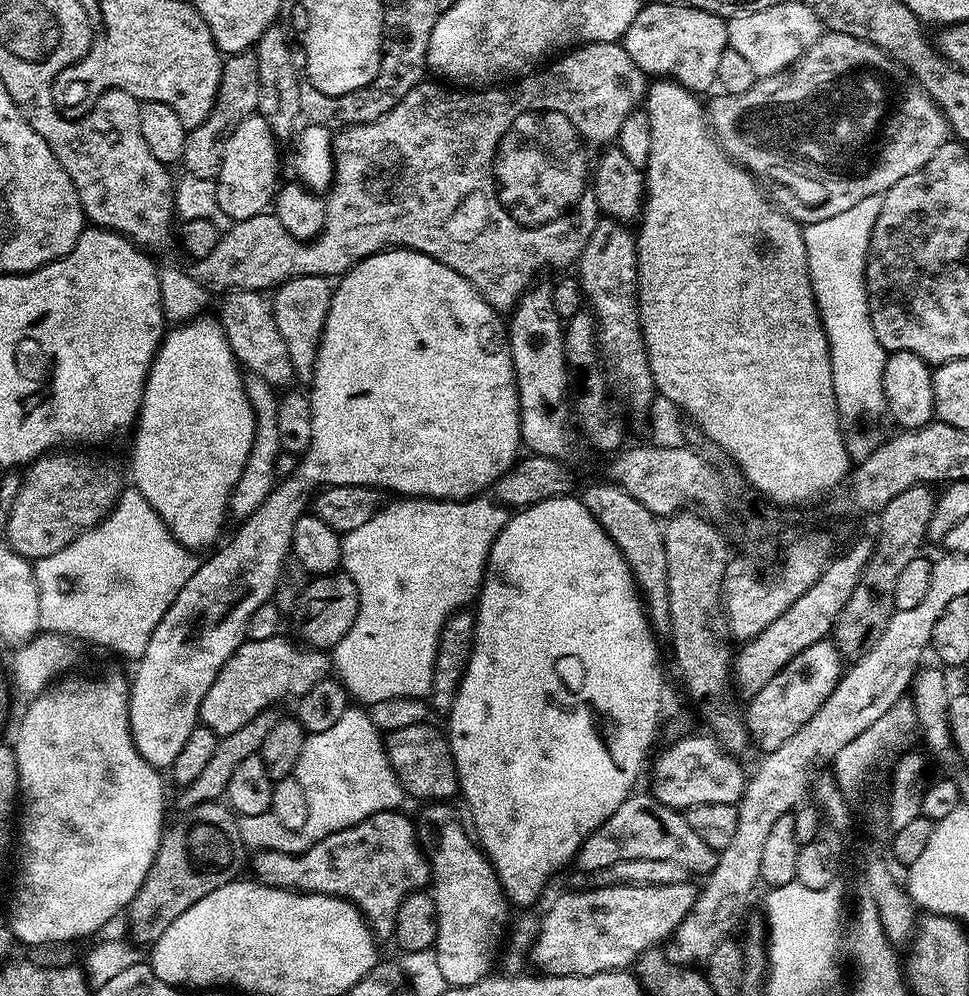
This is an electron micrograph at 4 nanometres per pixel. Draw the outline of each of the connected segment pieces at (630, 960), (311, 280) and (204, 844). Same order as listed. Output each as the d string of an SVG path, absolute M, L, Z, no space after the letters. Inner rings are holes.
M683 880L682 882L674 882L673 884L641 884L639 882L607 882L601 888L584 888L581 892L564 892L552 904L552 909L545 914L544 920L539 921L536 939L532 942L530 956L536 959L537 969L543 970L545 973L554 976L589 976L598 972L614 972L617 970L627 969L629 966L635 965L645 952L653 949L659 940L667 941L675 932L676 927L684 921L686 914L690 910L690 906L694 906L696 901L697 885L692 882Z
M299 276L293 280L287 280L275 289L271 297L270 305L274 322L278 326L278 334L290 350L290 362L293 373L300 376L304 382L311 381L312 368L316 365L316 355L320 349L322 330L326 326L326 314L332 301L333 285L326 276Z
M220 800L202 802L187 809L183 815L181 820L176 820L173 824L171 821L165 827L154 862L150 866L138 894L134 894L132 903L126 909L128 928L132 931L133 936L131 939L137 945L151 946L155 944L158 938L162 938L162 934L166 934L166 926L170 926L170 922L174 922L174 918L178 918L178 914L186 914L186 910L190 906L194 906L194 902L206 898L206 894L218 890L218 886L226 886L231 880L237 879L243 873L240 871L246 868L246 856L244 860L246 849L240 833L240 821L227 803Z

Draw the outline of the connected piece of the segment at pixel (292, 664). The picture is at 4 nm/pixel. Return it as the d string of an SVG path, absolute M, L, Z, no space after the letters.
M284 634L261 640L245 639L236 653L224 663L210 690L206 690L199 723L216 733L217 737L234 734L234 730L246 726L246 722L253 720L259 712L273 707L277 703L275 700L304 696L310 686L325 679L330 672L329 657L327 660L323 651L292 640L287 640Z

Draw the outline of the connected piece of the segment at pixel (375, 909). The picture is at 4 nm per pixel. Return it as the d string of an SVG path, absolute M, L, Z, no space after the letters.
M393 810L367 816L349 828L338 830L305 852L256 852L251 857L255 879L271 888L290 888L298 892L324 892L351 900L368 921L377 937L391 937L396 930L398 906L411 892L421 891L429 883L430 865L420 846L413 817Z

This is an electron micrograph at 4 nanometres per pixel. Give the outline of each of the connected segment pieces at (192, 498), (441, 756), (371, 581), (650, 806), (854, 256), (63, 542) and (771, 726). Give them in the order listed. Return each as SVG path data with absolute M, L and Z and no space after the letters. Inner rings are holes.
M204 314L173 328L176 329L160 341L144 384L140 415L134 425L136 437L132 440L131 483L154 506L182 547L211 549L221 539L224 515L227 517L230 512L232 488L242 478L255 440L255 412L245 392L245 377L240 377L242 365L228 344L219 319L211 320Z
M432 722L402 726L400 730L387 733L384 740L384 751L388 753L388 761L396 777L409 797L417 796L420 802L444 802L448 796L457 795L458 781L456 778L456 763L452 761L452 748L448 745L448 737L432 725Z
M396 498L393 504L385 503L377 508L368 522L358 526L358 530L350 530L342 536L342 568L348 577L358 586L358 618L354 618L354 626L338 642L334 649L334 672L341 684L348 690L353 701L364 706L371 706L374 702L382 702L394 695L419 695L429 693L434 678L434 658L438 650L438 638L446 618L457 610L464 610L479 597L480 585L484 582L484 570L488 566L488 555L498 538L498 534L508 525L510 512L505 505L489 498L469 498L466 500L433 500L431 498Z
M651 794L636 795L628 795L622 806L618 806L618 810L614 810L614 814L598 826L598 830L588 835L576 854L575 867L580 867L584 872L600 872L603 868L605 871L616 864L625 864L627 860L662 858L663 861L686 866L689 874L707 874L714 870L717 849L708 846L705 839L692 829L681 809L666 806Z
M883 195L862 198L862 202L850 206L850 210L842 210L842 214L834 214L834 218L822 218L822 222L803 225L812 294L816 297L820 320L824 323L828 339L836 409L845 421L876 416L886 408L886 353L874 334L868 313L868 288L864 284L870 238L883 201Z
M56 450L27 465L14 510L10 510L8 525L2 530L3 539L29 562L58 554L83 532L96 527L120 499L120 472L108 460L83 456L80 450Z
M831 639L819 640L814 642L814 646L802 650L747 701L748 712L746 708L743 718L748 726L749 741L757 744L764 754L778 750L786 738L791 738L806 726L806 722L810 722L810 718L814 718L822 702L826 702L834 686L838 686L841 675L842 657Z

